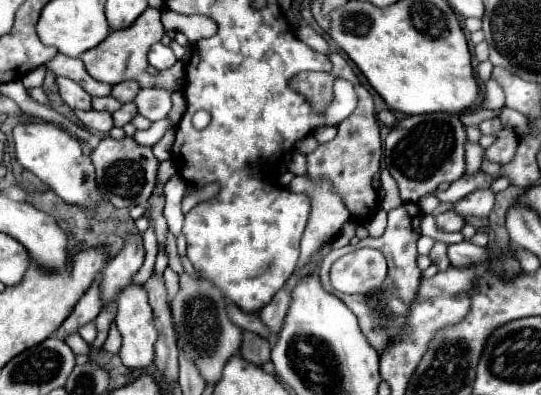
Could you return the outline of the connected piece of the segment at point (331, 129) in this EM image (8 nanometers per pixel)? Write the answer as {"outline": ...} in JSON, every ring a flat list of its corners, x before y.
{"outline":[[325,126,315,129,315,139,319,141,319,143,325,143,325,141,331,141,337,135,337,127,335,126]]}

